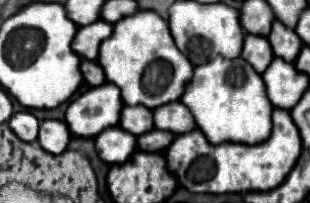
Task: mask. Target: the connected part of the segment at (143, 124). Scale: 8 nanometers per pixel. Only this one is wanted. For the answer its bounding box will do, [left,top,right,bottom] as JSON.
[119,106,153,136]

